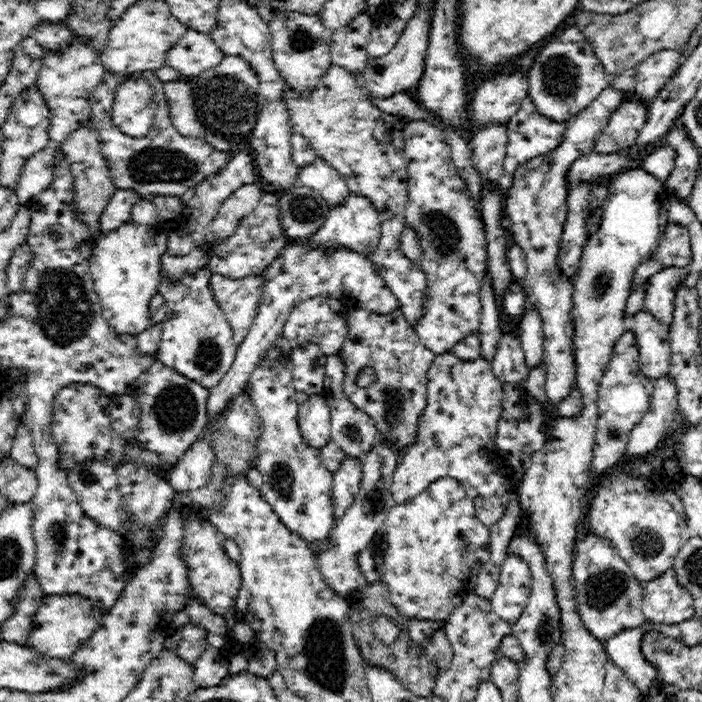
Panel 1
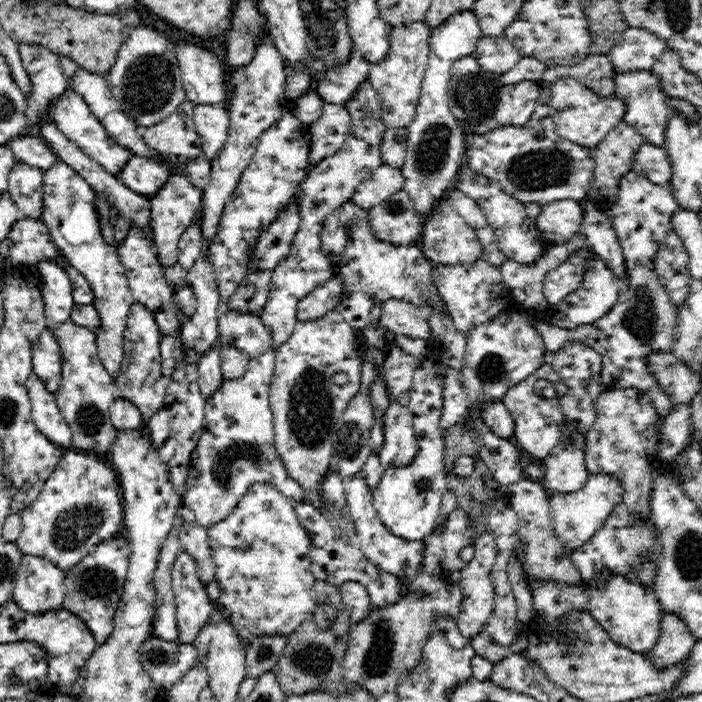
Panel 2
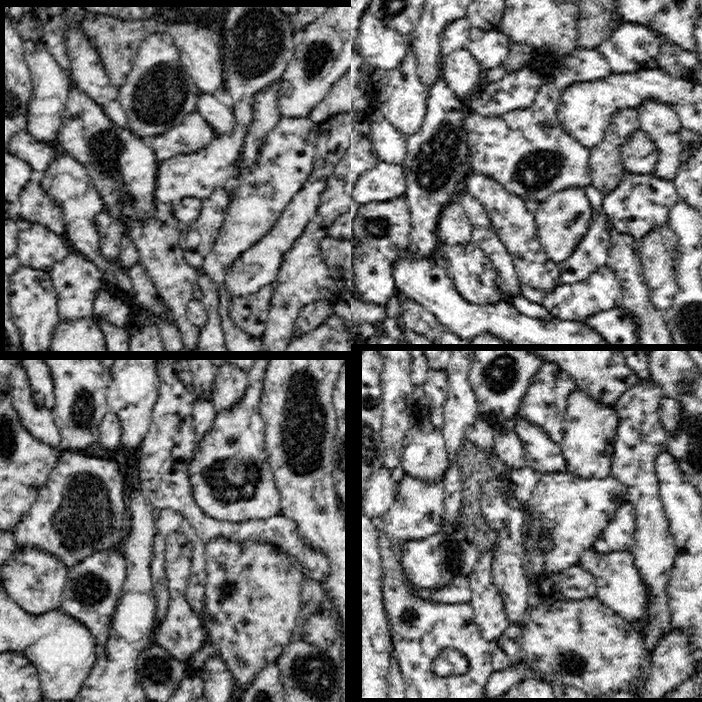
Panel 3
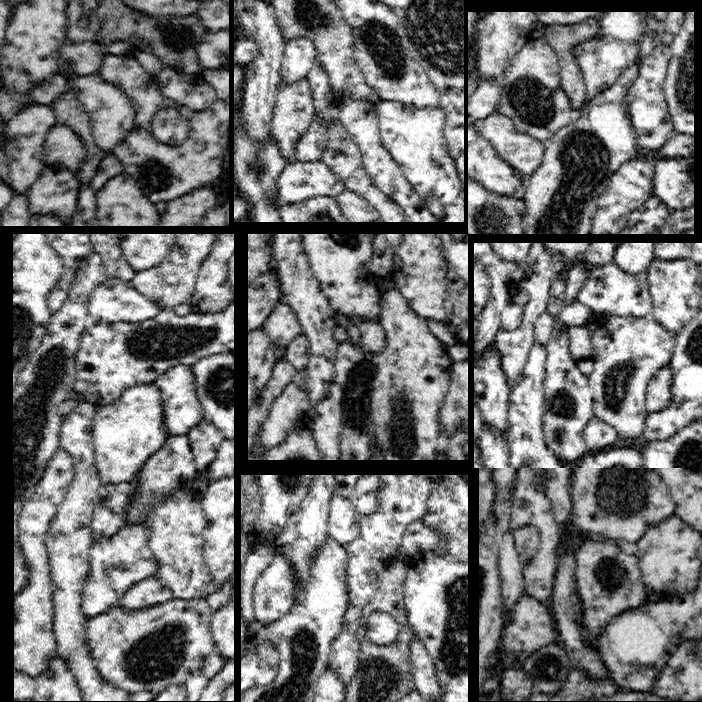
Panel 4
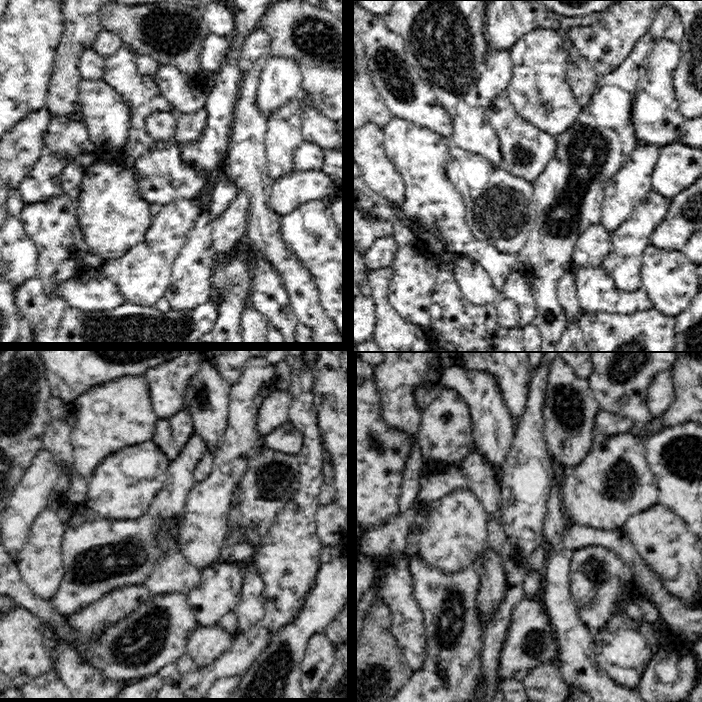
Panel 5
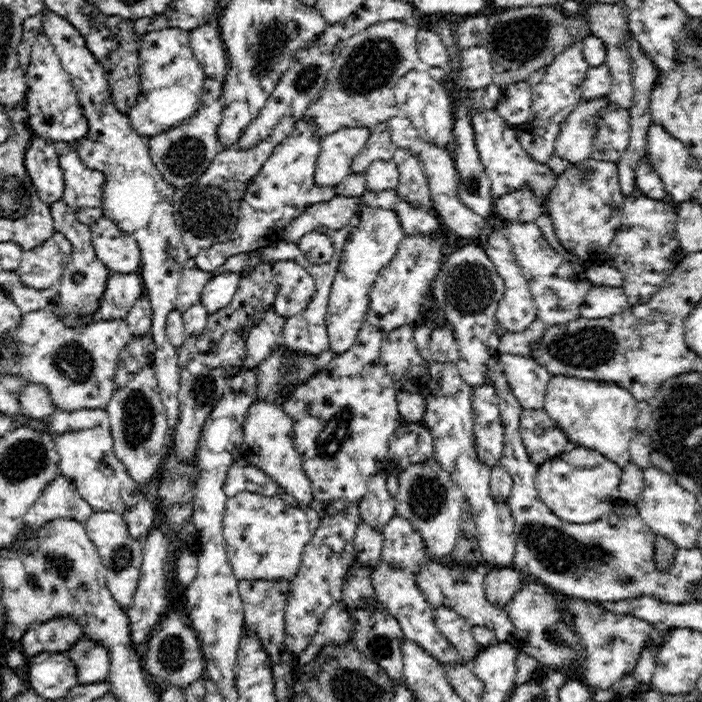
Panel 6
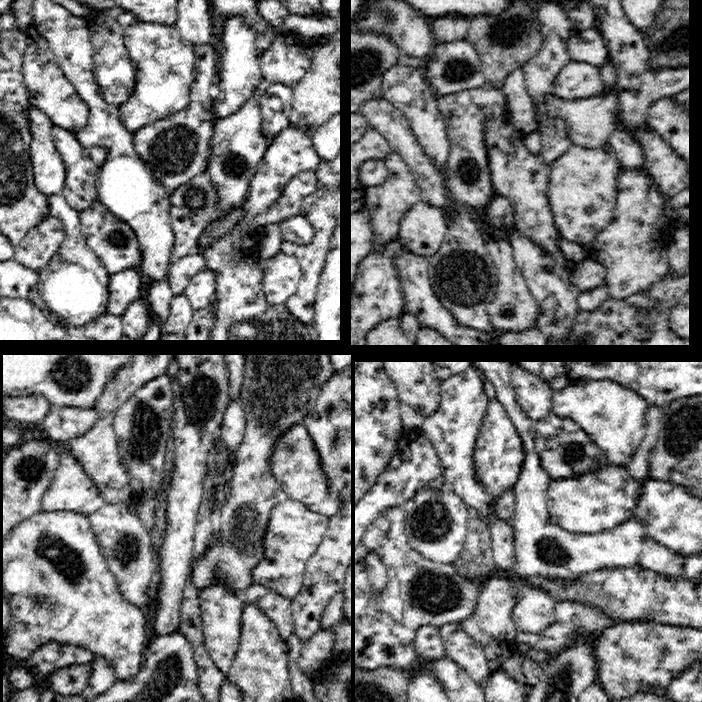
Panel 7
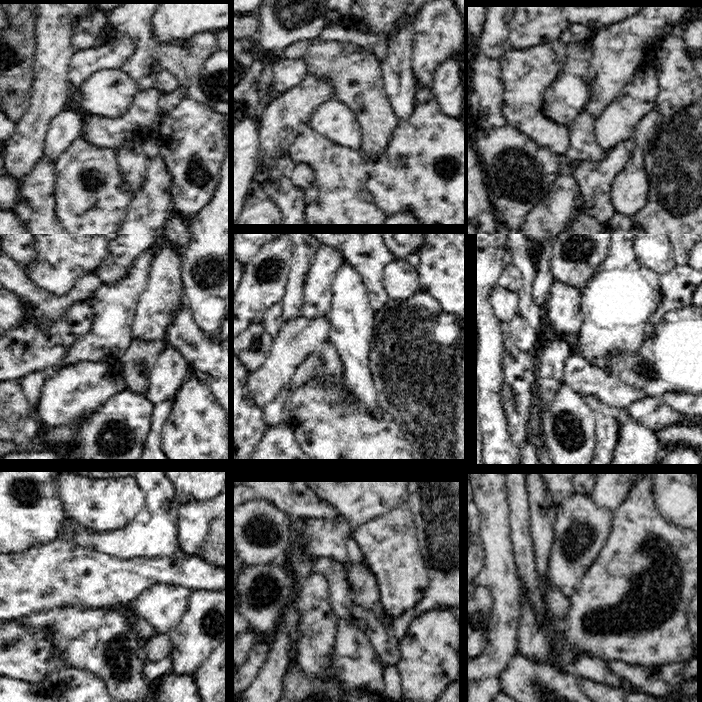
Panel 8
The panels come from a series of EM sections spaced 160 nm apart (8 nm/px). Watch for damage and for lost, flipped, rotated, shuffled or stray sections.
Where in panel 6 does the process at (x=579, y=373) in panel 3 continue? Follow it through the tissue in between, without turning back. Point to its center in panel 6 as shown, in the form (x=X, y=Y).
(x=647, y=345)

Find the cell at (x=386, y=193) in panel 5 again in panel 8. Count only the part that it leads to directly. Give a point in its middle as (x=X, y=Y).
(x=332, y=119)

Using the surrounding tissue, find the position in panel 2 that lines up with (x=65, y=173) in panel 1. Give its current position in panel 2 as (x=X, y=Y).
(x=636, y=173)

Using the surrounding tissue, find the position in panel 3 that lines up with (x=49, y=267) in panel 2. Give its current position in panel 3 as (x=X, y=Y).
(x=54, y=274)

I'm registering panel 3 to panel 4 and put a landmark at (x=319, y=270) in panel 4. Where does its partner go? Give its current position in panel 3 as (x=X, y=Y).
(x=394, y=271)

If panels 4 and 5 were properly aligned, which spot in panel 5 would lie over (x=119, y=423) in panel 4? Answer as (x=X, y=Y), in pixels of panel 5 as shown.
(x=103, y=420)

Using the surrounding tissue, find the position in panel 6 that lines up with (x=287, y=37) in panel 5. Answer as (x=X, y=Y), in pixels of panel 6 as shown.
(x=404, y=47)

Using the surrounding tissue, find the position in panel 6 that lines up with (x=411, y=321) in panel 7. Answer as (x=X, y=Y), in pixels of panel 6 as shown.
(x=425, y=327)

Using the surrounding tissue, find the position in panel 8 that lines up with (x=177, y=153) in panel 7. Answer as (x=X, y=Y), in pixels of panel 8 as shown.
(x=512, y=170)

